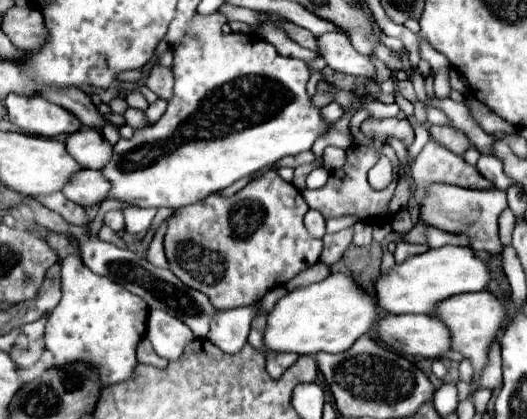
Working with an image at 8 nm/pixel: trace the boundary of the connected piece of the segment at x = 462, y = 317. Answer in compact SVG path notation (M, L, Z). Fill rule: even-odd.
M485 290L473 292L473 294L457 294L457 296L441 300L435 306L435 312L431 312L431 316L443 320L443 324L447 326L447 330L451 334L451 348L461 352L465 358L469 358L473 362L473 368L477 370L477 380L479 380L479 372L487 360L487 348L493 342L493 338L497 336L503 316L505 316L503 302Z

